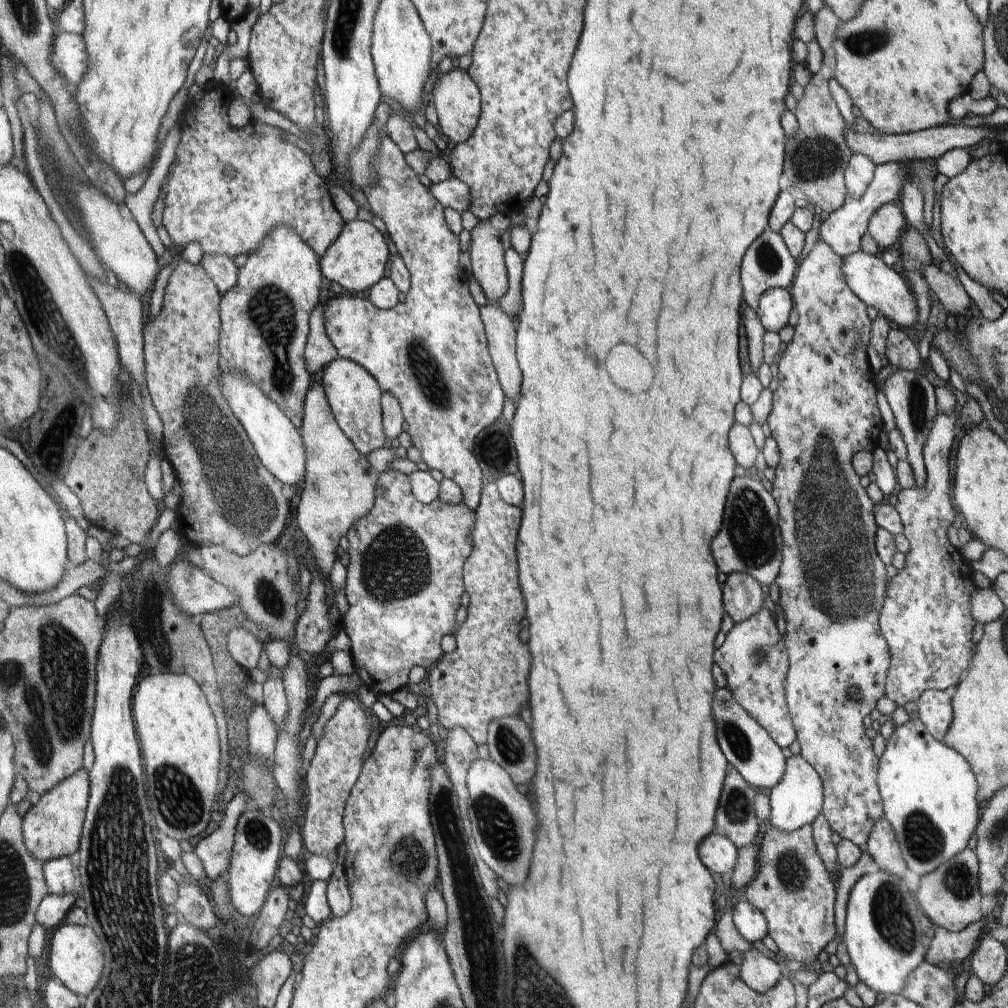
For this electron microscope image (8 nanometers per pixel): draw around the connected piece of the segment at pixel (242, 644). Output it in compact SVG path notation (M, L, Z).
M249 626L234 628L227 636L228 652L247 672L258 666L263 644L260 638L256 638L255 632L249 629Z

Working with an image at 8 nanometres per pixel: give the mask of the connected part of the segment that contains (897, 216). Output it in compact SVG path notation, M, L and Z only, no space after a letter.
M888 203L880 206L870 217L867 222L867 233L876 240L879 247L885 250L902 238L902 234L908 230L908 227L908 222L898 203Z

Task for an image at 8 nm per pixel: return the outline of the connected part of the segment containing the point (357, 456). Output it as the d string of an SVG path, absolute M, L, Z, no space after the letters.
M314 384L306 393L300 433L306 449L306 474L304 474L304 480L300 486L302 495L298 508L296 508L296 522L298 528L306 536L308 545L312 548L317 570L327 577L336 562L336 548L339 548L340 538L346 537L348 530L354 526L354 522L358 522L364 514L368 514L369 510L372 510L374 490L379 474L370 466L367 456L362 456L360 451L352 446L352 442L346 438L344 432L340 430L328 400L326 400L326 394L322 390L322 384Z

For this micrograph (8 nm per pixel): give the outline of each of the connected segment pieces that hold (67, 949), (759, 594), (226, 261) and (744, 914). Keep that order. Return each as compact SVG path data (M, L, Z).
M62 922L58 928L54 929L54 936L50 942L50 954L48 954L48 964L52 976L56 977L66 988L74 994L88 994L96 988L100 972L102 972L102 942L98 936L86 928L86 926L76 926Z
M729 574L722 584L722 592L724 592L724 610L734 624L748 620L763 608L764 592L760 583L749 574Z
M205 254L199 263L204 268L208 278L214 282L221 295L226 294L228 290L232 290L232 287L236 286L239 269L230 256Z
M748 901L736 904L733 911L733 923L740 936L750 944L764 940L768 935L766 918Z

